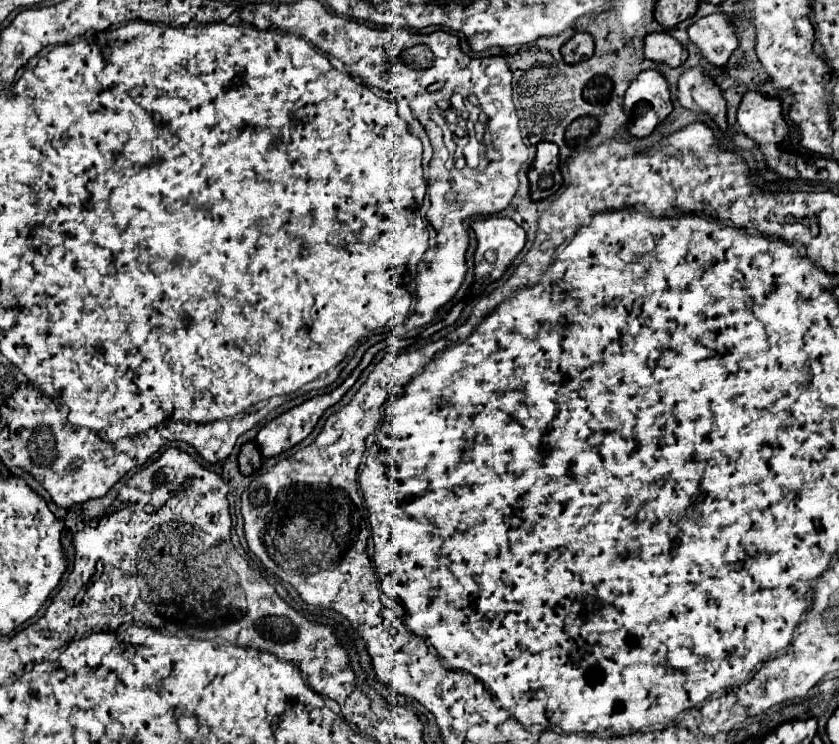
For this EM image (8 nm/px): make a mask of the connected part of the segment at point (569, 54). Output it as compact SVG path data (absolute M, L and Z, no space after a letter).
M574 34L564 46L562 46L562 58L568 64L584 62L592 56L594 52L594 42L590 34Z

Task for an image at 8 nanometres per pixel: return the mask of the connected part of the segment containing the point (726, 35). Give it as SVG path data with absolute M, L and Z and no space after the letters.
M710 14L696 20L688 28L688 36L692 44L700 50L700 54L712 64L722 68L730 54L738 46L736 32L732 30L726 14Z

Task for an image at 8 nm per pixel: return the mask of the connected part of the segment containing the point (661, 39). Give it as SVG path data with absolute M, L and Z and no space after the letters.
M652 32L644 38L644 56L646 60L678 68L688 58L688 52L668 32Z

